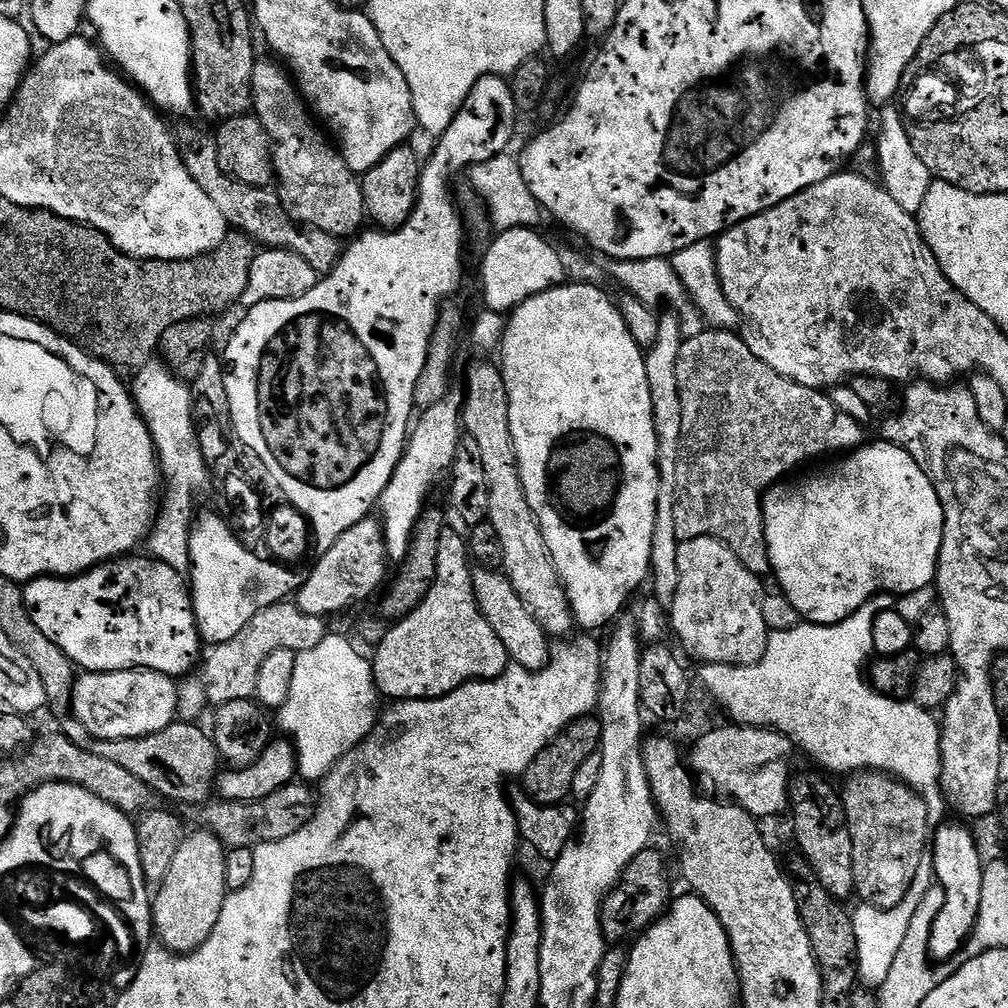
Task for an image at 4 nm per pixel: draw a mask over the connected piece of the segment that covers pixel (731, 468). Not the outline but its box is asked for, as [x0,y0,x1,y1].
[674,328,865,578]

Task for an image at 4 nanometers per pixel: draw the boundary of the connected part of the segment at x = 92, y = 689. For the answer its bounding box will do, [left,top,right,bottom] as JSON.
[71,671,177,741]

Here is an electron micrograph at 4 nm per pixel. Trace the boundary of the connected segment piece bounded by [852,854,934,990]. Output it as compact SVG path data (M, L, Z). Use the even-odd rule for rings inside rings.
M924 855L920 859L918 874L914 874L914 882L910 882L910 890L906 890L906 898L898 902L898 906L890 906L890 910L875 908L869 904L857 903L852 912L854 922L854 938L858 938L858 974L857 981L865 989L878 990L882 982L886 982L890 975L890 966L894 966L894 958L902 946L902 938L906 938L906 930L910 930L910 918L914 918L914 910L934 888L934 873L931 855Z

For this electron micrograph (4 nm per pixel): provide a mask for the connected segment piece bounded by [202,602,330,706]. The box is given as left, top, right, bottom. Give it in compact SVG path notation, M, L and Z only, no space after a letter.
M281 602L262 610L258 614L254 614L254 618L250 618L250 622L246 622L246 626L242 626L242 630L238 630L238 634L234 634L234 638L230 638L230 642L213 644L207 649L206 655L202 660L202 668L204 664L202 677L208 704L219 706L226 702L253 699L258 686L258 670L262 666L262 662L266 662L266 658L270 658L270 654L274 654L274 650L279 648L282 650L294 650L299 654L318 646L318 642L322 642L322 638L329 635L330 632L330 628L327 628L324 624L327 624L325 617L306 614L292 602Z

